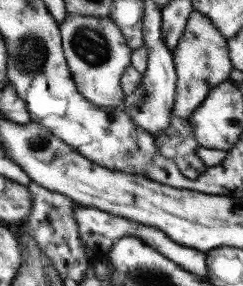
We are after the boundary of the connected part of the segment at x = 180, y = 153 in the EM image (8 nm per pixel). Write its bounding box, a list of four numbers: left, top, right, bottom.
[152,116,206,180]

